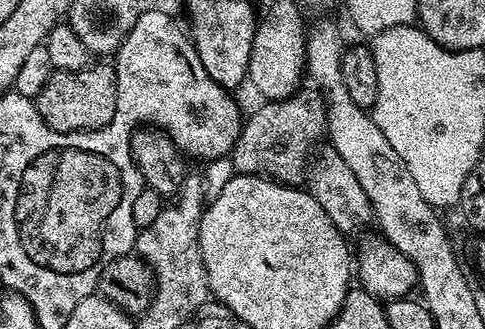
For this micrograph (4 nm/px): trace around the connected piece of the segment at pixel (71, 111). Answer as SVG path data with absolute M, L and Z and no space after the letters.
M96 61L77 71L53 70L44 88L37 93L34 102L41 123L55 131L96 131L99 127L107 127L114 117L116 108L116 68L111 62Z

